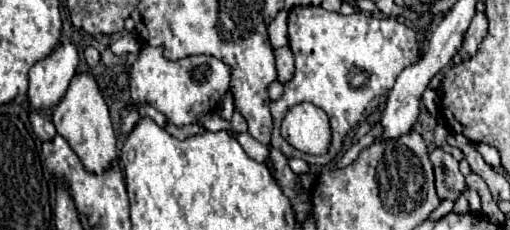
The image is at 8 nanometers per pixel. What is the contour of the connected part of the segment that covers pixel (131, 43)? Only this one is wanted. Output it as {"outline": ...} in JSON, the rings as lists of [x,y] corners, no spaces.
{"outline":[[[136,31],[127,32],[123,37],[110,46],[112,52],[116,55],[130,54],[138,52],[142,43]]]}

